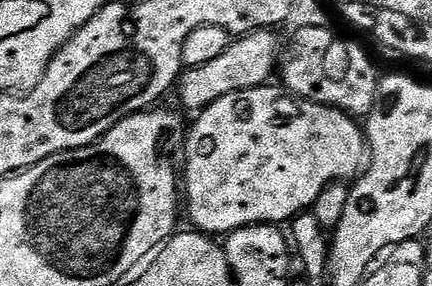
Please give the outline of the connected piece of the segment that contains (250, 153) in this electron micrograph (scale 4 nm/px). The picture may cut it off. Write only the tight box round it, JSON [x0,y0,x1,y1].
[181,85,365,237]

